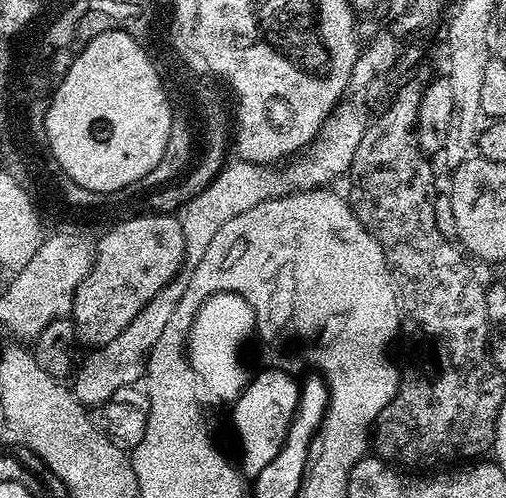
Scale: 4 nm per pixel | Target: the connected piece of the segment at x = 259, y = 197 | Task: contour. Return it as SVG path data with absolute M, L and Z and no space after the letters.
M353 72L348 80L347 91L332 109L331 115L324 120L308 148L283 161L280 167L240 159L230 160L215 180L185 205L179 215L184 237L184 263L180 271L156 292L144 305L143 311L139 311L115 339L94 348L83 365L78 366L71 388L82 405L102 405L117 389L134 386L144 376L145 359L156 339L159 339L168 317L175 311L176 304L182 299L195 267L207 253L207 247L215 235L232 224L235 218L246 216L251 210L260 208L266 201L276 197L297 192L307 193L313 189L328 188L333 194L348 200L351 193L351 161L371 120L372 111L366 100L368 98L364 94L357 92L357 75Z

